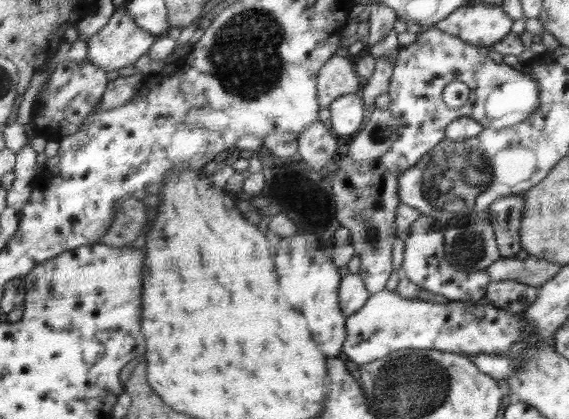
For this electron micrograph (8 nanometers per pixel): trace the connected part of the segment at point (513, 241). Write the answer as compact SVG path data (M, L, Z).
M509 195L496 200L489 208L491 226L496 243L503 258L516 257L521 250L519 240L520 222L524 207L524 196Z

